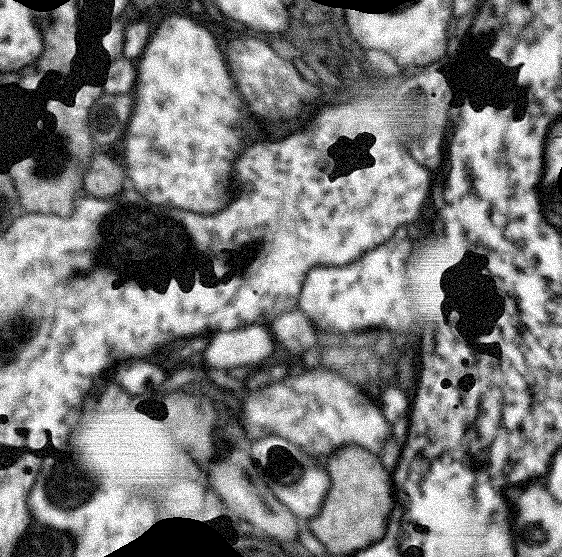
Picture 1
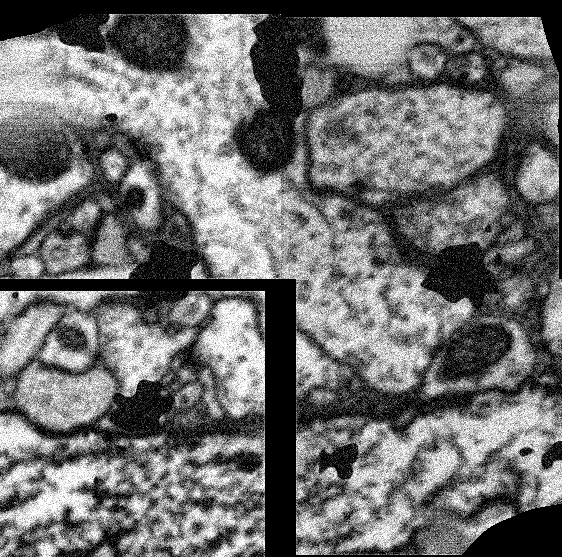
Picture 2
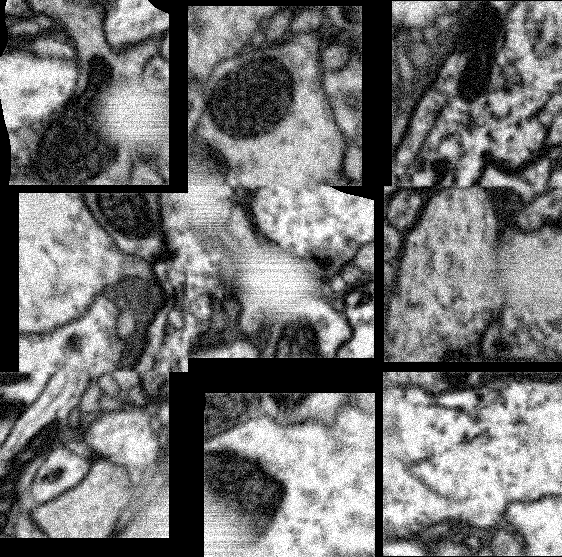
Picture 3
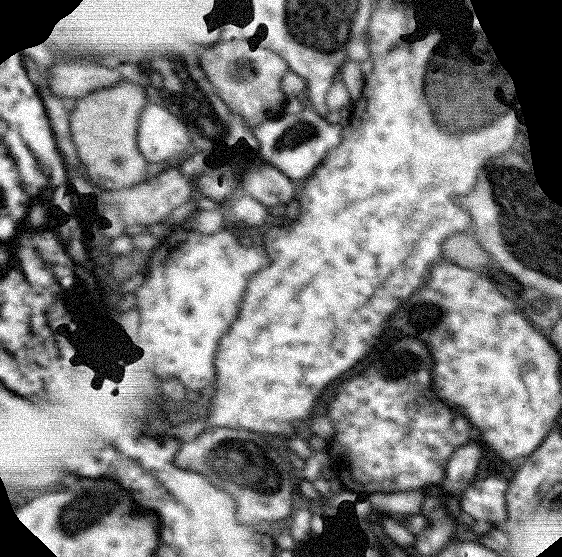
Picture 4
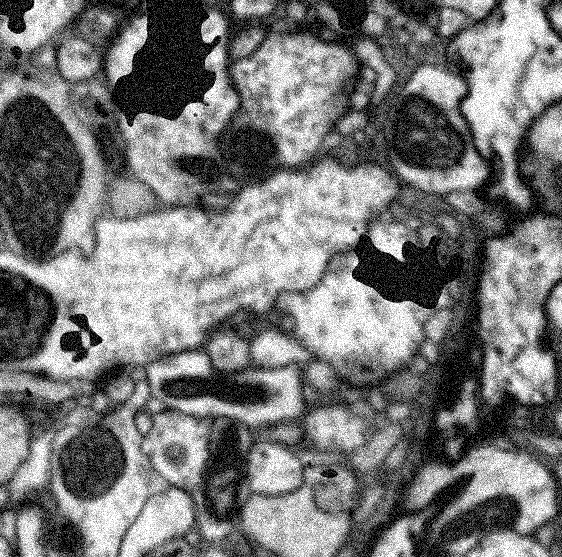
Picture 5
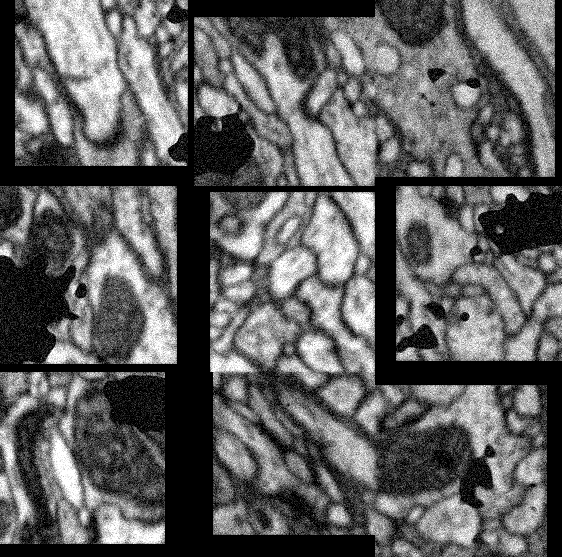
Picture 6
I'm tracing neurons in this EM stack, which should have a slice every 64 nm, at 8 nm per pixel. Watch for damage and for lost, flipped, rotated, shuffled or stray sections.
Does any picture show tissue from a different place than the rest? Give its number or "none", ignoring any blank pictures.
6

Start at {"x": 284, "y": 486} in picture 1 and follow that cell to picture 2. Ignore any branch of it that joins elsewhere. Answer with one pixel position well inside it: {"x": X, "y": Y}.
{"x": 72, "y": 346}

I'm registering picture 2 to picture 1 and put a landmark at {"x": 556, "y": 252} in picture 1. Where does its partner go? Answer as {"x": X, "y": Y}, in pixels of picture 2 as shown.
{"x": 383, "y": 547}

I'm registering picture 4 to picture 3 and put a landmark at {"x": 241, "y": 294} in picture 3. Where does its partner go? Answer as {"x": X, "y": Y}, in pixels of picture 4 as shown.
{"x": 335, "y": 464}

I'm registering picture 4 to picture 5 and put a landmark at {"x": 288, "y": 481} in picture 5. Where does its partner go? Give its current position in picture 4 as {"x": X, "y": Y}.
{"x": 145, "y": 141}

